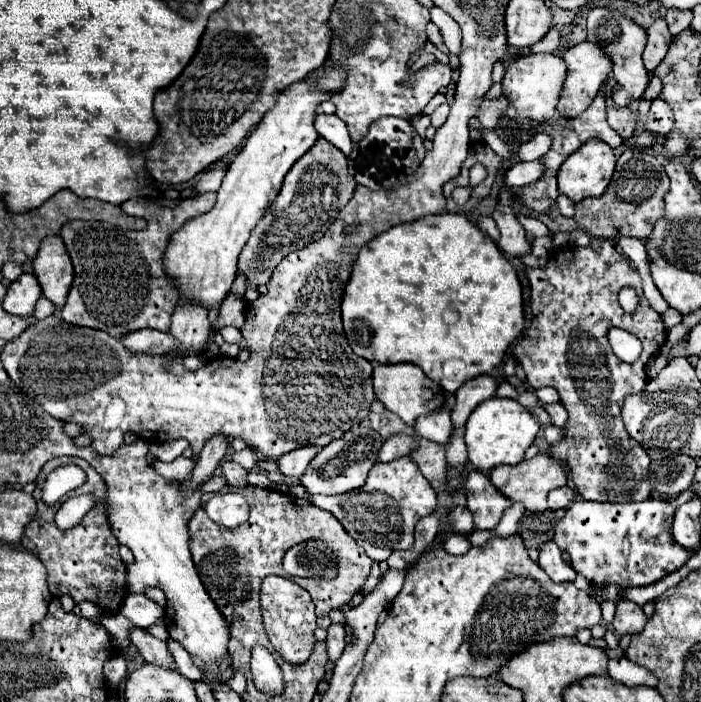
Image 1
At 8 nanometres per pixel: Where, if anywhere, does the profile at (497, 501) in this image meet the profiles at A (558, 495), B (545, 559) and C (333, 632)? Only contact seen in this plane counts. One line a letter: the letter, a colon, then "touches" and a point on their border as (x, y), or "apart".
A: apart
B: apart
C: apart

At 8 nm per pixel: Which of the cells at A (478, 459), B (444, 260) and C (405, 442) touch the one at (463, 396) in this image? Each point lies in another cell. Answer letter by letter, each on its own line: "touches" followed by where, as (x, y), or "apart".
A: touches (476, 407)
B: touches (468, 380)
C: apart

